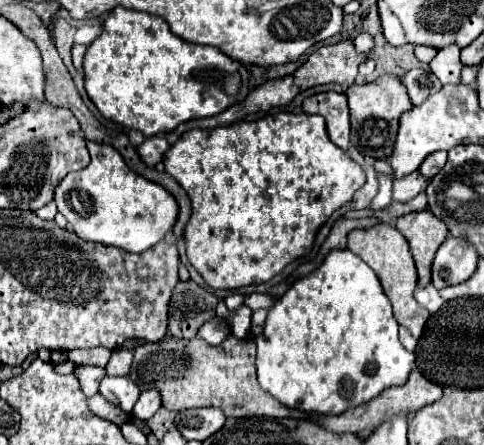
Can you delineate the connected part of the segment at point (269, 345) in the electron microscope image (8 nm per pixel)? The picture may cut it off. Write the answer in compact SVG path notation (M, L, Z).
M332 250L316 272L292 284L270 308L264 332L256 338L256 344L260 386L286 408L318 416L342 414L376 398L390 386L400 386L414 364L414 354L398 340L398 322L392 316L392 306L382 292L380 280L350 250Z

